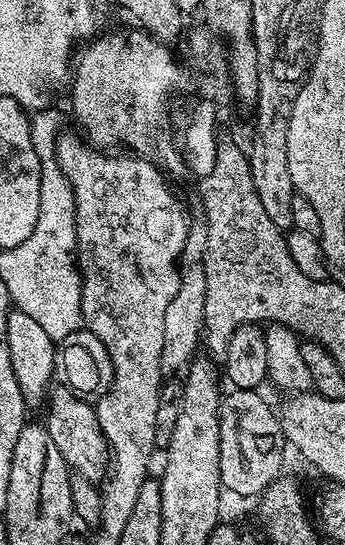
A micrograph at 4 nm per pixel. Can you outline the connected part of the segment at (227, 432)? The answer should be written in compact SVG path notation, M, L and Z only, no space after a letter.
M222 411L219 414L219 479L221 488L225 492L232 492L240 497L252 497L255 498L264 492L265 487L267 487L270 482L274 481L281 474L282 461L284 455L282 453L283 449L286 449L286 442L284 433L281 429L279 416L275 413L228 413L228 411Z

